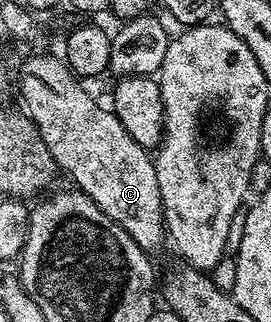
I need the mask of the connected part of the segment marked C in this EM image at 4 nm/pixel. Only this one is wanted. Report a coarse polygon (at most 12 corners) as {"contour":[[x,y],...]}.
{"contour":[[22,65],[58,168],[146,253],[167,239],[154,156],[68,66]]}

